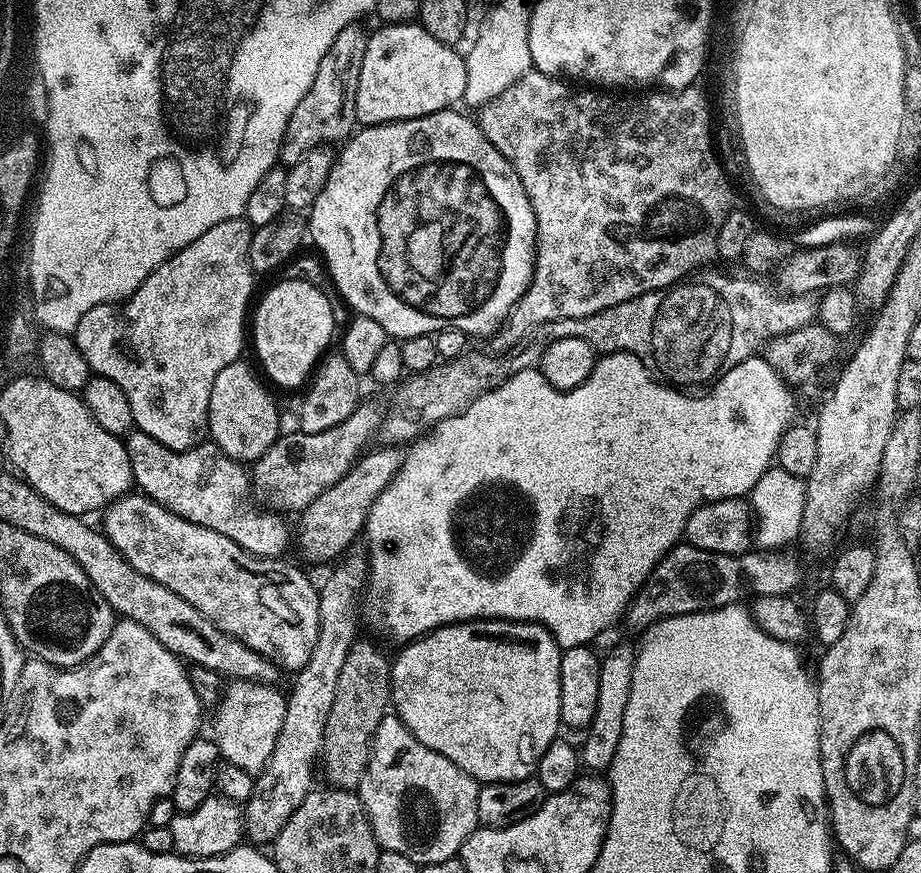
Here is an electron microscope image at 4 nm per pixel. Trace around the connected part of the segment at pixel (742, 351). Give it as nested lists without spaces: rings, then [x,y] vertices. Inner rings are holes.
[[[763,279],[749,280],[749,284],[744,280],[728,280],[716,291],[716,300],[728,308],[728,348],[724,348],[725,356],[720,356],[721,370],[738,366],[738,362],[757,355],[772,340],[813,323],[818,316],[818,304],[811,295],[779,296],[763,284]]]

